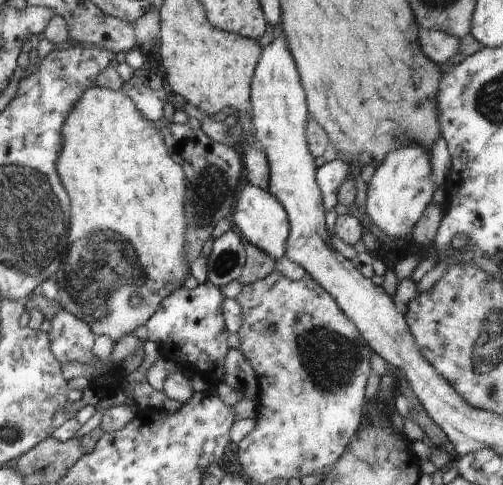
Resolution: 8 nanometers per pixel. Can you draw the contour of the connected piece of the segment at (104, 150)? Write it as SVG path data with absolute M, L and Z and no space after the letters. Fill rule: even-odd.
M95 86L85 92L85 96L79 100L79 104L73 108L65 128L63 128L65 148L59 158L59 174L67 180L67 192L71 192L71 198L75 200L75 228L71 230L71 250L66 260L57 272L60 286L60 302L69 312L76 314L81 320L94 328L98 336L109 336L113 341L119 342L125 336L135 335L149 320L159 312L163 300L167 299L177 288L181 287L190 275L190 264L185 262L185 201L186 182L183 168L169 156L162 129L155 128L151 120L141 112L135 104L135 100L129 96L125 89L111 90Z

